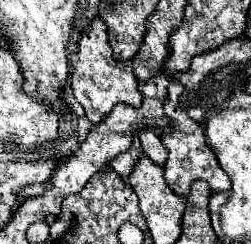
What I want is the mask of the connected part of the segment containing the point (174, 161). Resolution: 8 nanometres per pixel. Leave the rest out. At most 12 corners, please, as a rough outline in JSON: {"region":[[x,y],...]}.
{"region":[[173,80],[163,102],[171,126],[165,180],[183,198],[199,178],[211,190],[231,180],[205,142],[201,124],[179,106]]}

